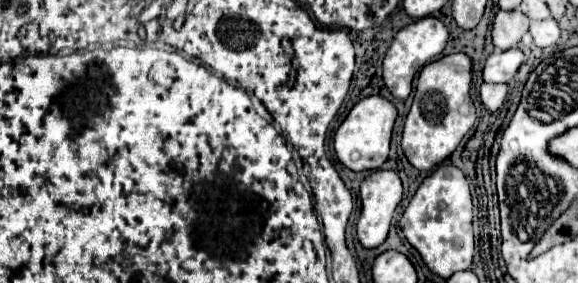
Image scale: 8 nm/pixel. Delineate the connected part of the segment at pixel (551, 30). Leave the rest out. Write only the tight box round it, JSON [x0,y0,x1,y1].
[530,19,560,47]

